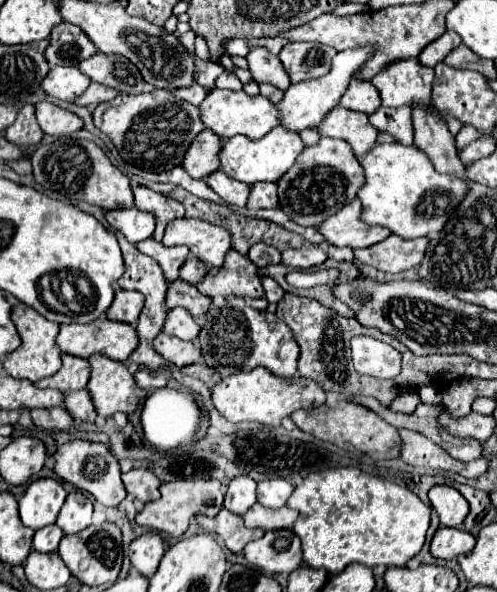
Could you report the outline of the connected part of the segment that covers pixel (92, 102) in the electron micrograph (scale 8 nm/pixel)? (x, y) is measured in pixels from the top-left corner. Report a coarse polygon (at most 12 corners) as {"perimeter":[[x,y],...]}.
{"perimeter":[[91,86],[75,100],[75,104],[95,108],[109,102],[117,90],[109,86]]}

